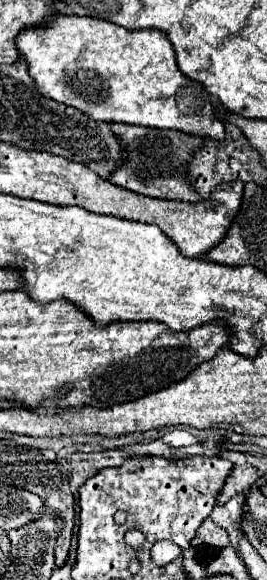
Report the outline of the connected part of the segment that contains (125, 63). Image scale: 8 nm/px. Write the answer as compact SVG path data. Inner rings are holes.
M57 16L45 26L25 28L19 32L17 50L27 62L27 72L35 82L35 88L55 102L73 106L89 114L97 122L123 122L151 128L185 130L197 136L223 138L223 122L215 116L209 92L181 74L175 64L175 50L165 32L145 28L127 30L113 22L81 16Z

